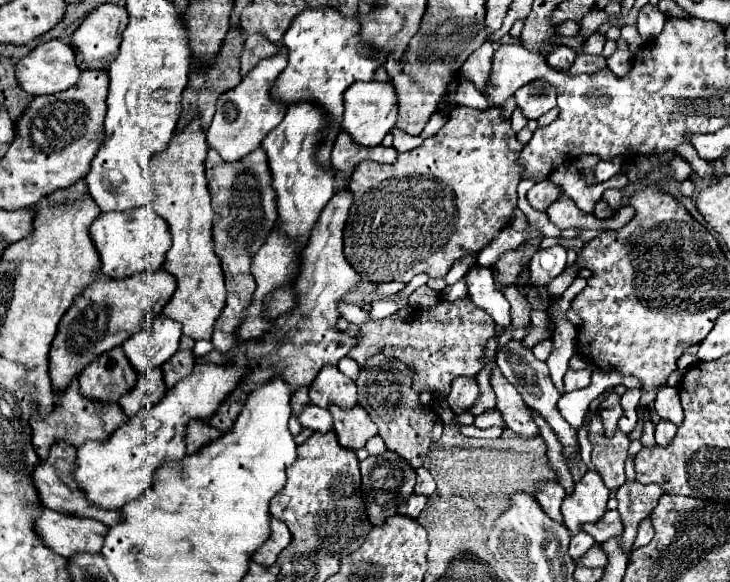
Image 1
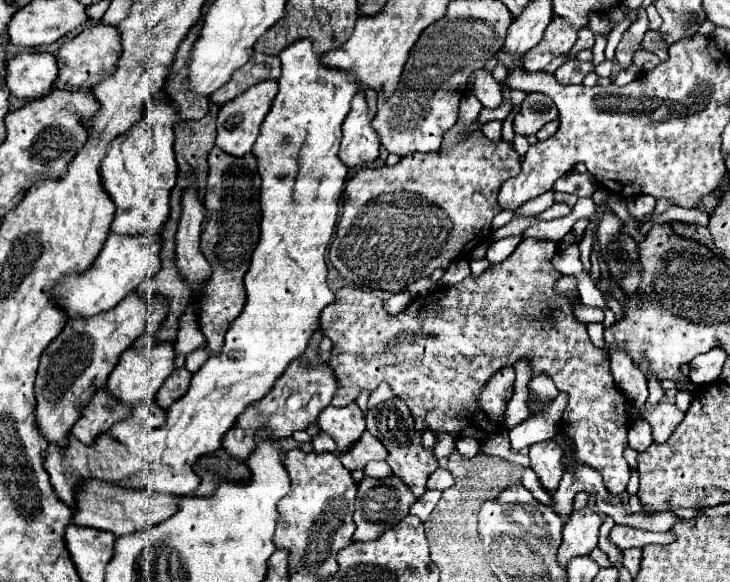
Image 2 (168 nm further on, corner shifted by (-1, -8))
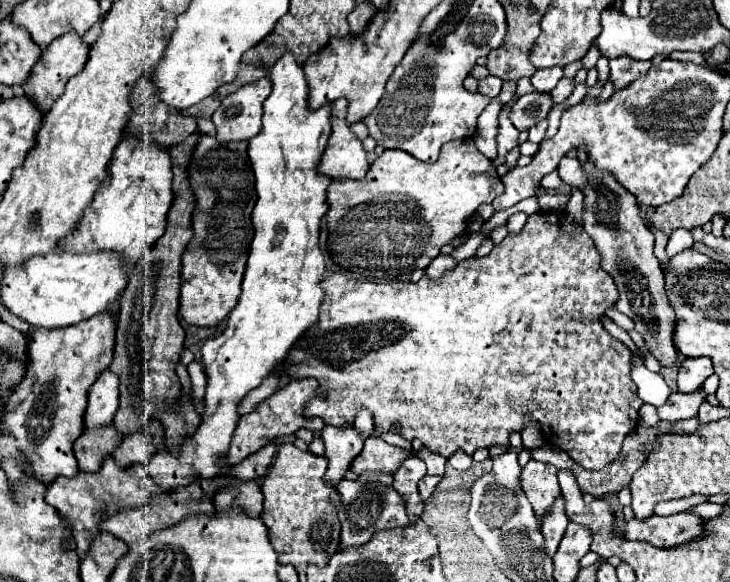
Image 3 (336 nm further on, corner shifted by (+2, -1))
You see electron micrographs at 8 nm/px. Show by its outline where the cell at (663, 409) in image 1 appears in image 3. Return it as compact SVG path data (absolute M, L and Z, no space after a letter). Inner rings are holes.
M708 357L686 359L686 361L682 363L682 367L678 369L678 391L682 391L682 393L696 391L696 389L706 381L706 377L710 377L713 373L713 364Z

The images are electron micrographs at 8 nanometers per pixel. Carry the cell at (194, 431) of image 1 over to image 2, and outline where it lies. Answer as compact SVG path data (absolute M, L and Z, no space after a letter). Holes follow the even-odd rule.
M223 448L209 456L201 456L197 460L195 468L197 476L201 478L199 488L195 490L195 496L209 496L217 488L221 480L247 480L249 468L241 460L233 460Z

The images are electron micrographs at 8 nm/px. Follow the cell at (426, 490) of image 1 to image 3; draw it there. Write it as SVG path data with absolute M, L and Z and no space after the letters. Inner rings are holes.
M422 449L416 453L424 463L426 463L426 469L428 469L428 475L444 475L444 465L446 465L446 459L442 455L436 455L428 449Z

